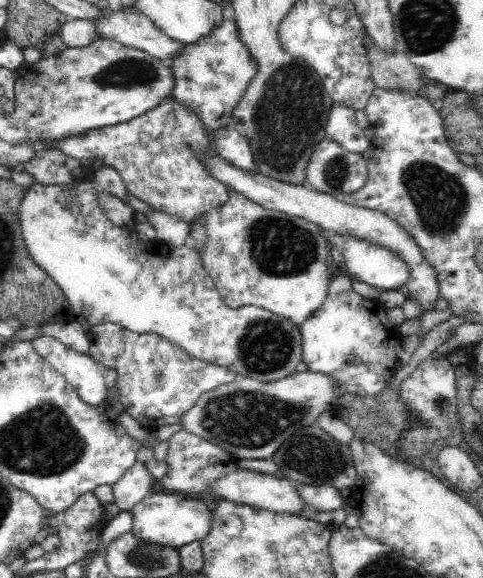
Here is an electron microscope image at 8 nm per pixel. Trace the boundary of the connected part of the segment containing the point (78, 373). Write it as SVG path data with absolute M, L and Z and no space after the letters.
M50 336L33 339L32 346L65 377L84 403L98 406L107 399L105 374L91 355L78 353Z

